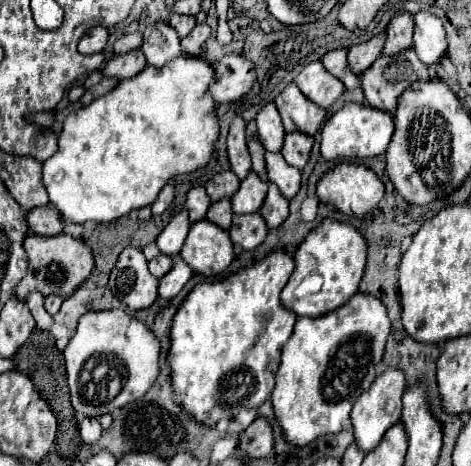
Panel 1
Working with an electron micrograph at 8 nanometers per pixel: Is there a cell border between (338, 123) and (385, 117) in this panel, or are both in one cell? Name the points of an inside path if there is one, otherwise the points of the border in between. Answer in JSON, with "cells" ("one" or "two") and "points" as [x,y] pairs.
{"cells":"one","points":[[352,114],[360,127]]}

